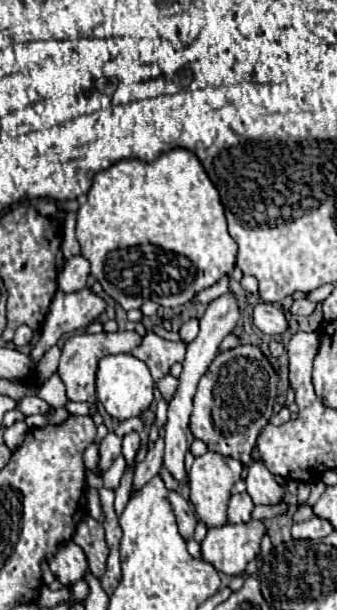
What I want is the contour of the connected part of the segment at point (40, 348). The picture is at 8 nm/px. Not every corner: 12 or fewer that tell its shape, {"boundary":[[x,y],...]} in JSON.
{"boundary":[[90,287],[56,291],[30,359],[64,333],[86,329],[106,301]]}

